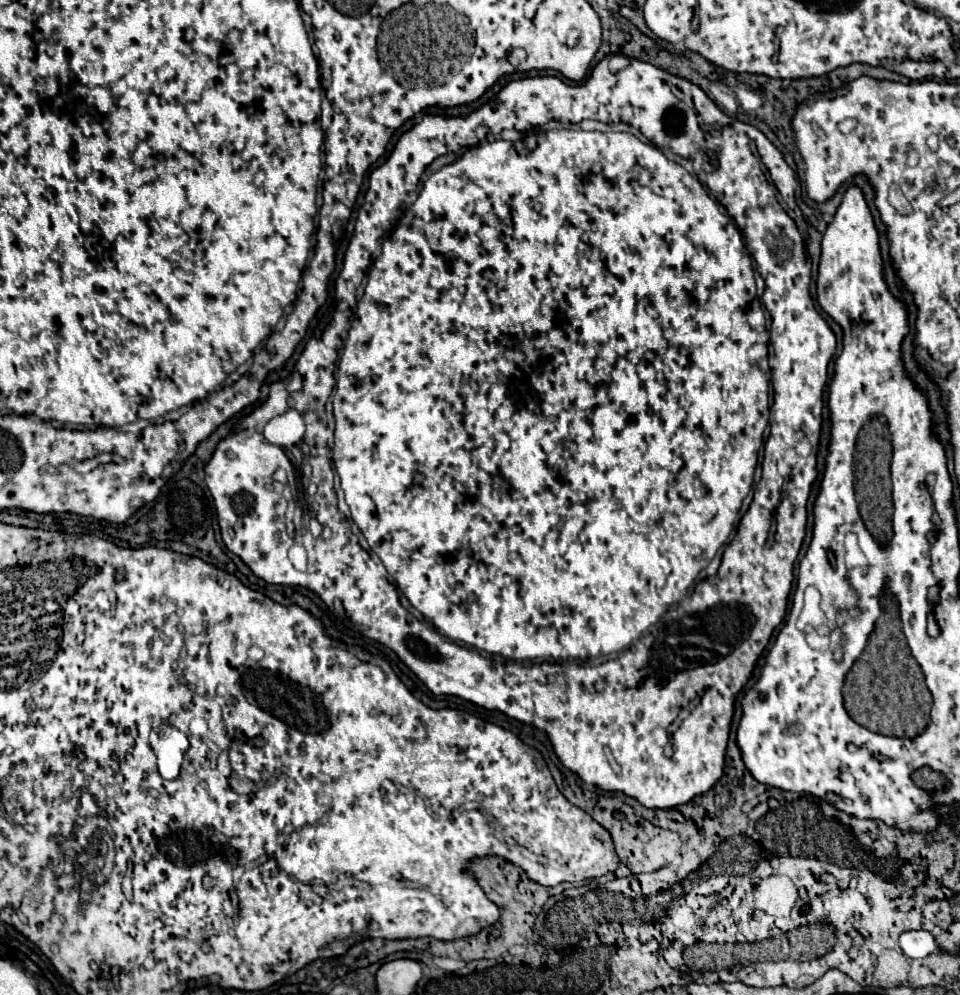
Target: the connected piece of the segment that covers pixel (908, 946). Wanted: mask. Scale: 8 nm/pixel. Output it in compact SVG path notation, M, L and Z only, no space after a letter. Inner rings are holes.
M903 932L903 936L899 936L899 946L903 950L905 956L909 958L925 958L933 952L939 952L935 938L929 932Z

